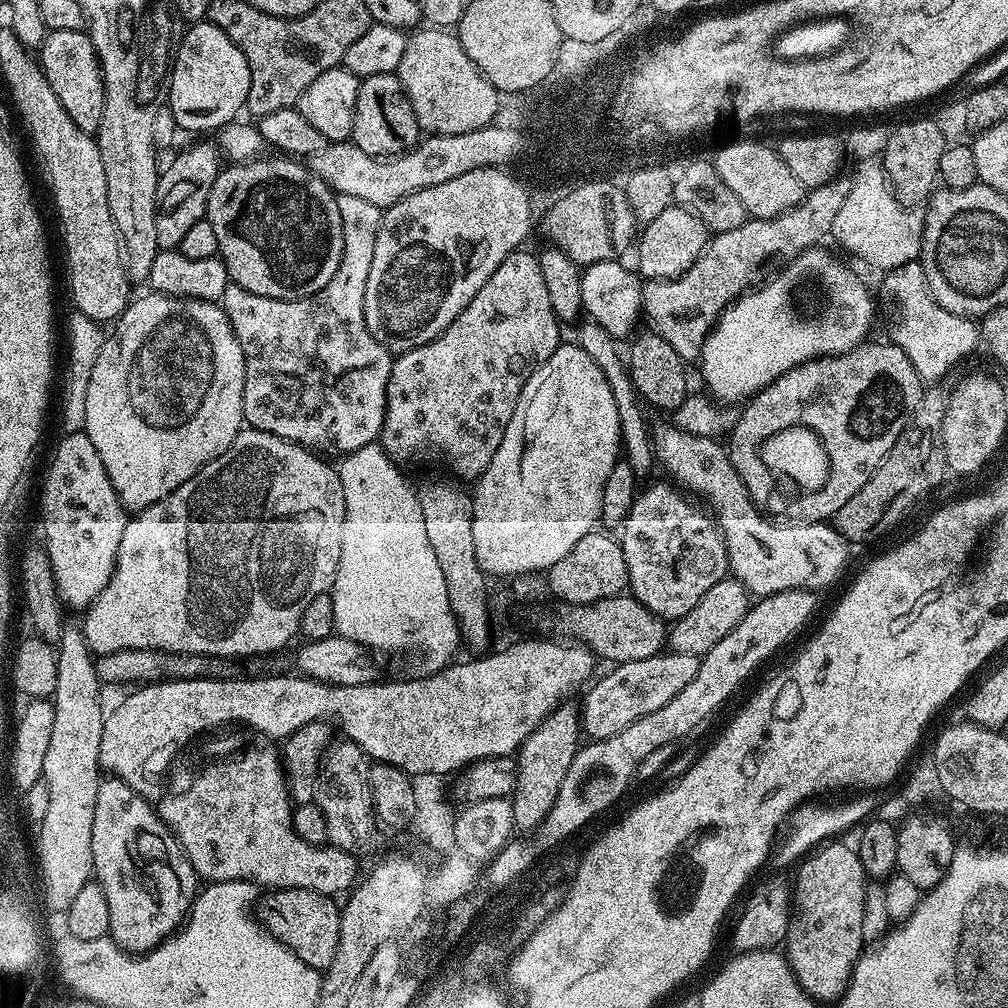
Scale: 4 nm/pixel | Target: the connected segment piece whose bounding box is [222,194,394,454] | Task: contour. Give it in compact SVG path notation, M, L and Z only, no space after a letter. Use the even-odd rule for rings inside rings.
M339 194L336 201L338 202L338 214L342 218L342 234L344 235L342 262L338 262L338 270L334 270L334 278L330 278L330 282L326 282L326 286L322 286L322 290L318 290L313 296L297 300L275 300L258 294L250 294L246 290L242 290L242 286L230 282L224 291L222 307L224 313L228 315L228 321L242 346L242 354L244 355L246 382L242 394L242 406L244 407L245 425L262 430L266 434L274 434L283 440L302 444L313 450L319 449L318 446L324 444L332 447L334 451L340 452L339 454L347 454L354 450L362 450L362 446L375 444L379 441L380 431L386 418L386 396L394 356L386 345L372 339L370 330L366 326L366 314L364 313L366 278L370 278L370 262L374 262L374 244L378 242L382 210L374 202L366 202L366 198L358 198L355 194Z

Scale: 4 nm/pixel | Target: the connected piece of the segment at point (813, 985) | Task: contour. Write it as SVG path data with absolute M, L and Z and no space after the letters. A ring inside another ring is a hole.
M828 842L817 847L795 869L796 888L794 884L790 892L792 915L786 941L788 964L802 990L821 1002L839 1000L861 952L866 948L862 938L862 914L870 878L864 873L855 847L848 845L847 848L836 843L840 842Z

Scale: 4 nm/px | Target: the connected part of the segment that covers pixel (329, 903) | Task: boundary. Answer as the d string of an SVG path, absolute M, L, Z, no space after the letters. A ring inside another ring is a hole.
M281 887L267 894L269 896L265 900L263 897L258 904L264 927L272 935L280 937L284 945L296 952L311 968L328 968L330 962L334 962L334 954L338 950L341 905L335 904L337 901L331 895L316 893L312 889Z

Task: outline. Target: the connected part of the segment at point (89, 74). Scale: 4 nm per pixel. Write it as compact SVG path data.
M58 30L48 32L44 43L38 49L38 65L50 82L50 90L58 94L62 110L70 114L74 126L83 132L93 134L102 126L102 106L104 105L104 76L100 73L100 59L92 45L87 31Z

